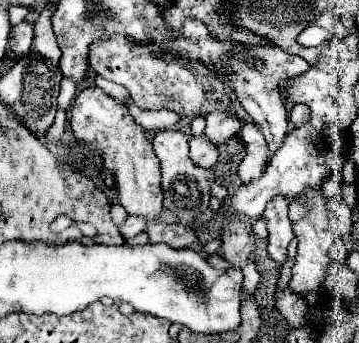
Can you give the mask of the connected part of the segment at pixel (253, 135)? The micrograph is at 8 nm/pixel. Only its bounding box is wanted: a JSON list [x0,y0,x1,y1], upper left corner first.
[239,122,269,184]

